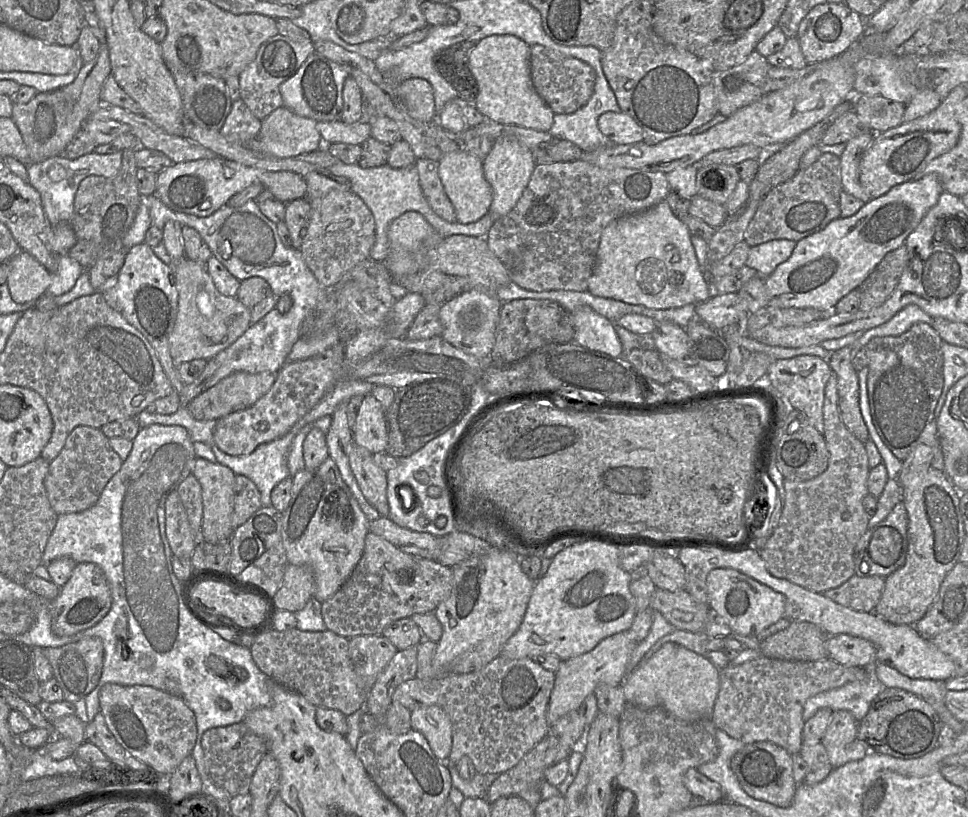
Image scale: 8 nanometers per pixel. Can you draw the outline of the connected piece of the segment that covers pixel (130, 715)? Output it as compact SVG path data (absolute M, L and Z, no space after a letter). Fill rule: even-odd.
M105 684L99 694L100 713L117 742L157 774L173 773L196 743L193 711L179 696L149 686Z

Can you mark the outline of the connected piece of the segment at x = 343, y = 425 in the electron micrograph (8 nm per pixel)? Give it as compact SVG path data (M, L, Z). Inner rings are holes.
M341 404L340 406L338 406L335 412L331 415L331 418L331 425L329 427L329 430L325 434L329 457L335 462L343 481L349 487L362 512L366 515L370 522L379 519L379 517L381 517L379 512L363 496L349 465L348 453L349 446L353 441L353 435L347 420L346 404Z

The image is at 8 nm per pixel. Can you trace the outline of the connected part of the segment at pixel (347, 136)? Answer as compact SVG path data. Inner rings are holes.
M341 120L318 121L317 129L321 135L322 143L346 143L361 145L371 137L370 123L366 120L347 124Z

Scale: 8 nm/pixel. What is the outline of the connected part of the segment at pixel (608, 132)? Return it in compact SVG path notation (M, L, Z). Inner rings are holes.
M608 111L598 118L600 131L614 144L627 145L643 141L644 132L628 114Z

